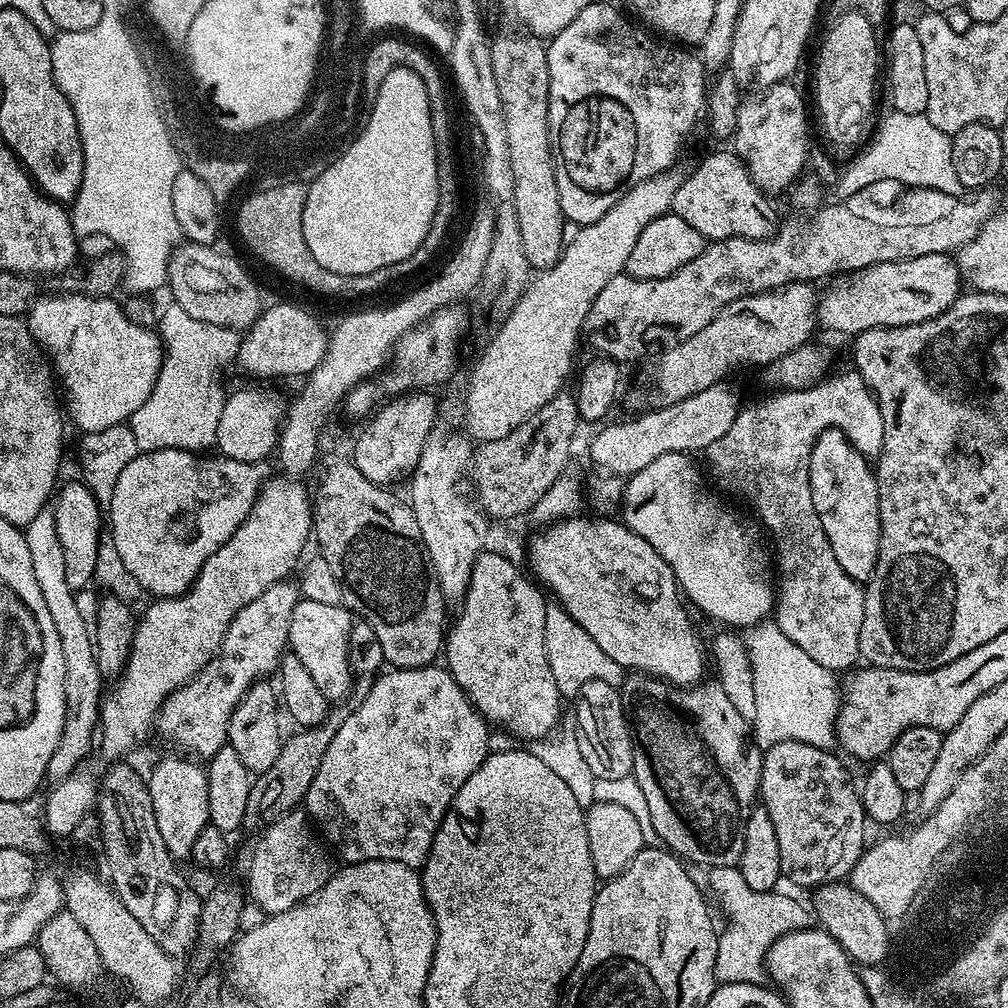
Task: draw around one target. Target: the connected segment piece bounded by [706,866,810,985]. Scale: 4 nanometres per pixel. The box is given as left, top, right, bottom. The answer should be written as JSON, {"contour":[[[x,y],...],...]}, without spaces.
{"contour":[[[718,866],[707,869],[707,891],[714,894],[728,920],[728,928],[719,933],[718,951],[715,954],[714,974],[721,984],[761,984],[766,976],[766,957],[769,946],[778,938],[810,924],[810,912],[792,896],[780,893],[751,891],[739,867]]]}

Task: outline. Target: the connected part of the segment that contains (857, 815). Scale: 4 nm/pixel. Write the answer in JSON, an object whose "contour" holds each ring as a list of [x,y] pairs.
{"contour":[[[793,740],[778,742],[763,753],[758,796],[774,824],[782,876],[808,890],[843,881],[866,847],[866,817],[857,785],[848,781],[844,764],[834,753]]]}

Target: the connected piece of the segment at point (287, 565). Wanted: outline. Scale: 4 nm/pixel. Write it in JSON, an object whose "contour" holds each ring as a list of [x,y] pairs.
{"contour":[[[277,474],[272,480],[269,479],[263,485],[258,494],[258,498],[254,502],[254,506],[250,510],[250,514],[242,522],[242,526],[238,526],[238,530],[234,530],[232,537],[224,543],[218,550],[214,550],[214,554],[210,554],[210,558],[206,558],[206,562],[202,566],[202,570],[198,574],[198,578],[192,584],[188,591],[183,592],[180,596],[165,596],[163,598],[153,599],[152,605],[144,612],[144,617],[139,617],[136,633],[132,639],[132,649],[128,655],[128,663],[124,665],[124,671],[120,673],[118,679],[115,681],[112,693],[105,695],[102,700],[102,707],[100,710],[100,728],[102,735],[99,737],[99,747],[104,747],[104,756],[108,762],[119,761],[121,758],[127,757],[127,752],[131,748],[136,748],[148,736],[148,731],[153,731],[156,723],[157,715],[160,707],[166,702],[168,696],[177,692],[181,686],[188,680],[194,679],[196,675],[203,670],[207,664],[216,656],[217,650],[222,646],[222,638],[226,634],[226,630],[230,626],[230,622],[234,618],[234,614],[238,614],[238,610],[242,610],[242,606],[246,606],[246,602],[254,602],[254,598],[258,598],[258,594],[262,594],[262,590],[270,590],[270,586],[274,586],[279,580],[291,577],[294,569],[297,567],[296,559],[300,556],[300,551],[303,550],[307,544],[310,544],[310,537],[313,535],[314,529],[312,526],[312,502],[310,499],[310,492],[303,488],[299,479],[292,479],[292,477],[285,474]]]}

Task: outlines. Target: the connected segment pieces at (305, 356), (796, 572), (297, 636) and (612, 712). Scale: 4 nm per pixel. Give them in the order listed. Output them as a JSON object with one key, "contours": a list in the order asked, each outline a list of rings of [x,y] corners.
{"contours":[[[[272,304],[261,311],[251,328],[243,333],[235,363],[252,376],[272,380],[275,376],[307,377],[318,368],[327,352],[329,333],[320,325],[316,316],[311,316],[296,304]]],[[[855,370],[840,372],[837,376],[829,375],[819,384],[811,384],[808,388],[780,390],[772,395],[776,396],[768,396],[765,400],[750,405],[749,408],[741,407],[737,411],[730,430],[726,430],[726,434],[722,434],[718,442],[707,448],[708,468],[716,479],[715,487],[721,493],[729,492],[730,495],[737,496],[742,503],[749,504],[753,512],[751,515],[759,521],[767,535],[768,532],[772,535],[772,540],[776,543],[774,572],[778,579],[774,584],[775,624],[780,627],[782,634],[786,634],[786,638],[790,638],[790,642],[794,642],[794,646],[806,650],[806,654],[810,654],[810,658],[814,658],[818,666],[830,670],[833,674],[841,674],[840,672],[844,671],[847,673],[861,659],[860,631],[864,588],[861,581],[852,580],[850,574],[846,574],[846,570],[838,566],[838,558],[834,558],[830,542],[826,542],[826,530],[822,530],[822,522],[818,522],[818,513],[814,510],[814,501],[811,498],[808,467],[815,440],[826,428],[852,430],[848,432],[848,440],[857,446],[879,445],[882,439],[879,431],[854,432],[852,428],[866,427],[868,415],[871,412],[872,415],[879,413],[880,407],[868,388],[868,383]]],[[[301,598],[298,606],[294,606],[294,614],[290,614],[290,634],[288,648],[306,666],[318,690],[326,694],[330,702],[340,702],[349,695],[354,683],[354,673],[348,664],[348,643],[354,616],[343,603],[325,606],[323,602],[310,602]]],[[[601,680],[586,682],[574,698],[576,704],[576,724],[574,731],[582,758],[594,770],[597,779],[618,779],[632,775],[634,750],[632,749],[632,730],[628,726],[628,716],[620,697],[620,688]]]]}

